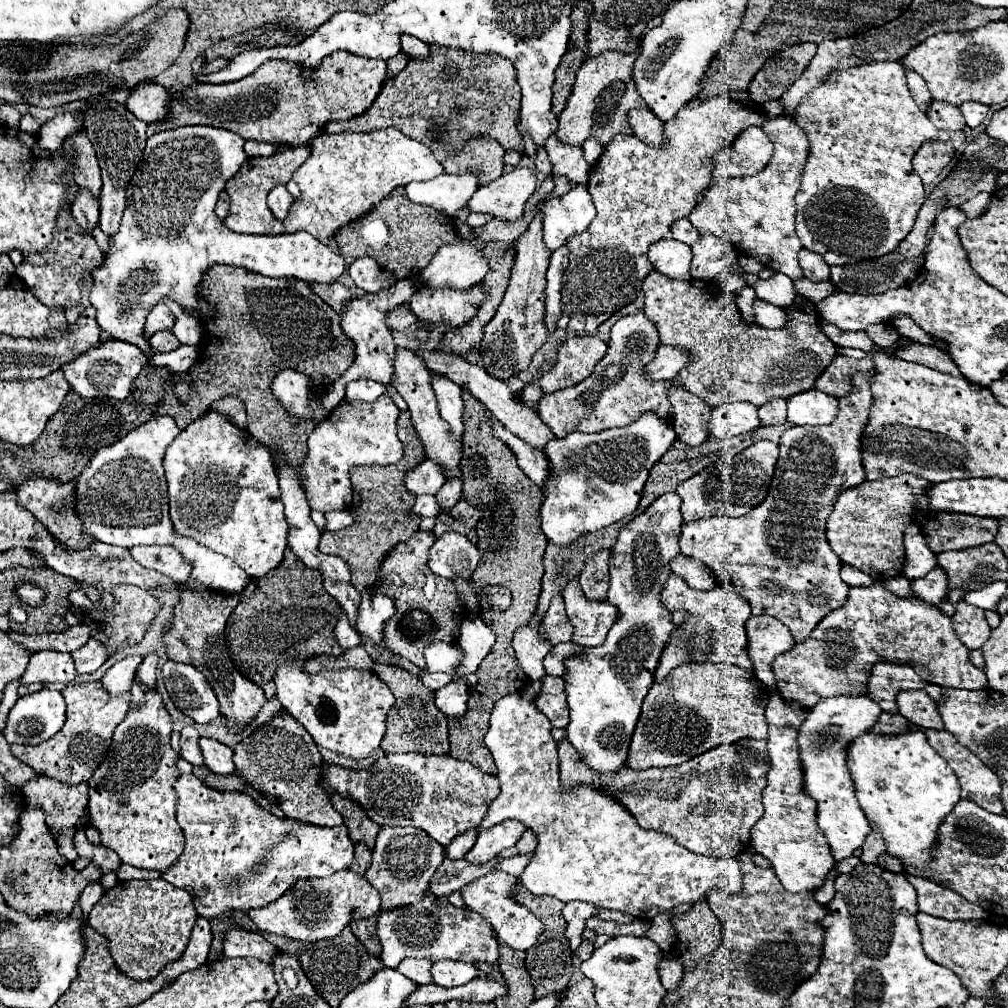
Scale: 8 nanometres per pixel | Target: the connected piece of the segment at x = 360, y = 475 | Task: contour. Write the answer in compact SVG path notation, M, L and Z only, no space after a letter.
M401 412L397 420L398 437L404 444L404 456L400 462L390 466L354 466L350 468L350 480L352 480L352 504L350 514L354 516L354 524L350 528L338 530L338 532L322 532L320 538L320 552L338 556L346 560L352 572L352 584L356 590L368 588L376 582L378 570L386 556L394 550L394 546L410 540L410 536L418 530L420 520L414 520L410 516L410 504L414 504L414 496L406 494L402 478L410 468L414 468L418 462L422 462L426 456L422 452L422 442L418 440L412 422L410 412Z

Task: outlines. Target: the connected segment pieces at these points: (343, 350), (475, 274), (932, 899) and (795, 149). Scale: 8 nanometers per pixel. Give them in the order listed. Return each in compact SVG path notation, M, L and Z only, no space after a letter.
M218 264L212 266L208 274L204 276L204 284L200 292L210 304L216 306L216 314L214 318L200 318L200 322L204 324L204 342L200 346L200 360L190 368L192 378L198 380L198 392L192 394L192 400L188 402L188 406L178 404L172 392L172 386L174 386L174 378L172 378L166 388L166 400L162 402L162 408L158 408L156 414L170 414L176 420L178 428L184 430L190 422L204 416L210 410L212 402L224 396L238 396L246 406L250 436L254 436L260 444L264 444L268 452L272 454L272 458L276 456L276 452L280 454L282 462L274 464L274 468L278 470L282 464L288 464L290 468L296 468L296 474L302 480L302 474L298 468L302 466L302 460L306 458L306 440L314 432L316 424L300 422L300 418L286 412L286 408L278 404L278 400L274 398L270 386L272 386L274 376L286 368L304 372L310 378L310 384L314 386L312 388L314 394L324 392L328 384L338 380L340 374L344 374L352 366L354 356L356 356L352 340L344 334L340 326L340 316L320 296L308 290L308 284L302 284L298 280L266 278L262 274L248 272L238 266L218 266Z
M458 222L456 232L460 236L460 242L442 244L438 248L438 252L434 254L430 264L420 272L422 284L450 284L452 288L470 288L470 286L482 282L484 276L488 274L488 270L490 270L488 258L484 256L482 248L478 248L478 244L474 242L474 230L466 222Z
M908 876L908 880L914 884L918 892L918 910L924 914L932 914L946 920L986 920L988 914L970 904L968 900L962 900L956 892L950 892L948 888L942 888L934 882L926 882L914 876Z
M790 116L770 118L764 132L774 142L774 156L770 164L756 176L720 180L718 184L712 184L698 206L690 212L690 224L700 234L718 236L732 244L736 252L752 256L766 268L782 272L794 280L804 276L796 258L802 250L802 242L794 232L794 196L800 188L804 164L810 154L810 142L806 132L798 128Z

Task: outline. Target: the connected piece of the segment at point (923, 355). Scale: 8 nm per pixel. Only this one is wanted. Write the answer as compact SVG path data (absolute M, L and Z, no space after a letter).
M912 342L908 344L906 348L898 348L894 350L894 356L900 358L900 360L906 360L906 362L916 362L916 364L924 364L928 368L934 368L938 372L946 372L950 376L958 376L958 378L964 378L958 368L954 368L954 362L950 360L948 352L942 352L934 346L926 346L926 344L918 344L918 342Z

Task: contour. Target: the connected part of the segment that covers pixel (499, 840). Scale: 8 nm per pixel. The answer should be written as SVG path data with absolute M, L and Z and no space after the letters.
M506 820L502 824L496 824L494 828L488 828L488 832L480 832L476 844L466 854L466 860L473 864L480 864L494 858L500 850L514 846L524 830L526 826L522 822Z

